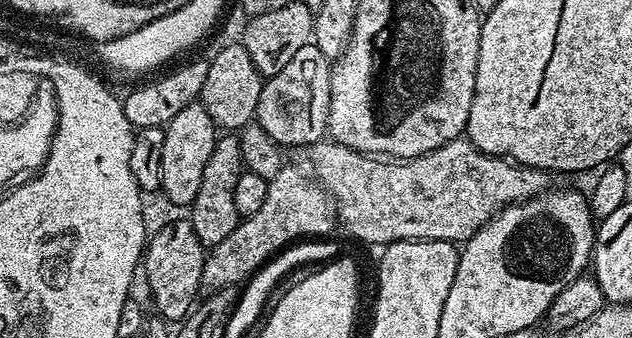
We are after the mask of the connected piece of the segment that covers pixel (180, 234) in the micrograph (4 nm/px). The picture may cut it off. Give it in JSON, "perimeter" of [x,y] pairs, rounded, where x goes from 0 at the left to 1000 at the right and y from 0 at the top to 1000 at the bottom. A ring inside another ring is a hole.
{"perimeter":[[[297,645],[274,651],[269,663],[258,666],[244,698],[241,689],[234,701],[226,749],[226,817],[229,805],[242,899],[248,908],[247,932],[253,944],[285,953],[299,932],[313,885],[312,864],[320,861],[318,825],[326,754],[328,740],[315,716],[315,692],[309,692]]]}

